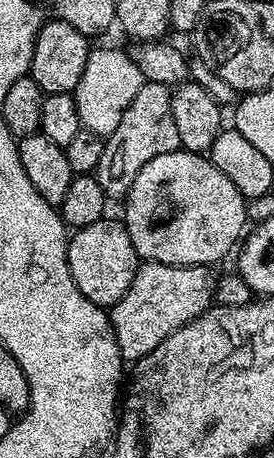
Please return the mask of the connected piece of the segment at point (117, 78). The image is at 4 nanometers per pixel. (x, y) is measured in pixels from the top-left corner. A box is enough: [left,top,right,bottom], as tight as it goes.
[74,48,145,139]

